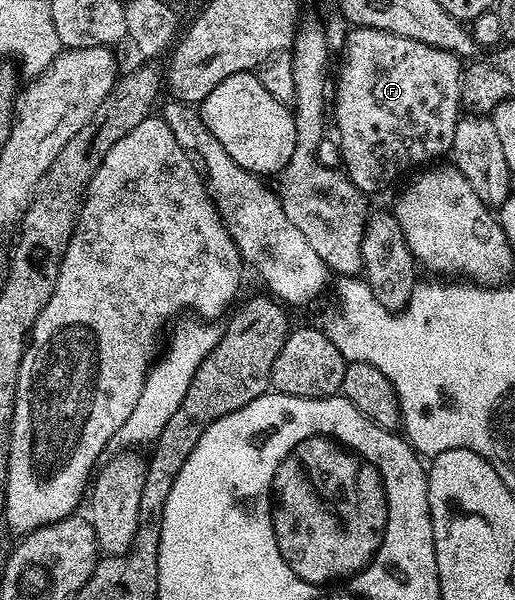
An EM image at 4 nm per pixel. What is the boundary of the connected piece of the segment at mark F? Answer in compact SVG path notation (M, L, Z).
M367 26L349 32L351 34L342 46L338 83L332 86L332 126L338 129L346 177L363 194L373 196L385 186L392 185L401 174L414 169L417 171L450 154L462 106L464 66L459 57L450 51L405 39L392 32L373 30Z

